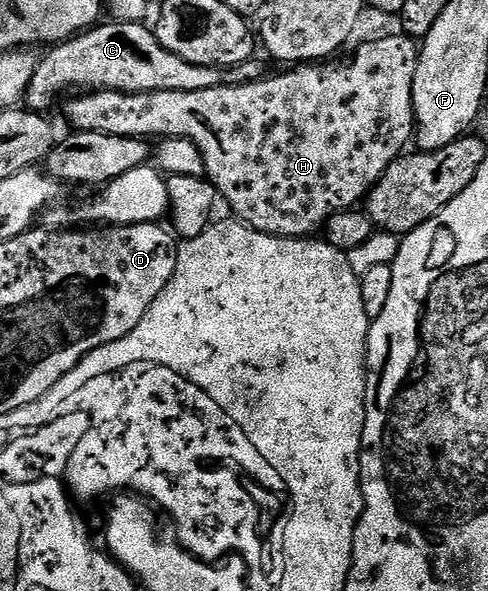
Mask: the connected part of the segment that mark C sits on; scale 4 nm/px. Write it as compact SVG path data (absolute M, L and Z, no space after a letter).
M101 22L73 36L71 40L61 40L59 44L51 45L45 52L48 53L37 59L34 78L30 78L26 97L27 107L41 114L49 111L47 108L59 98L60 92L197 92L219 88L221 85L250 84L261 79L266 72L256 58L223 71L186 62L186 58L170 54L170 50L166 50L162 42L158 42L155 31L147 23Z

